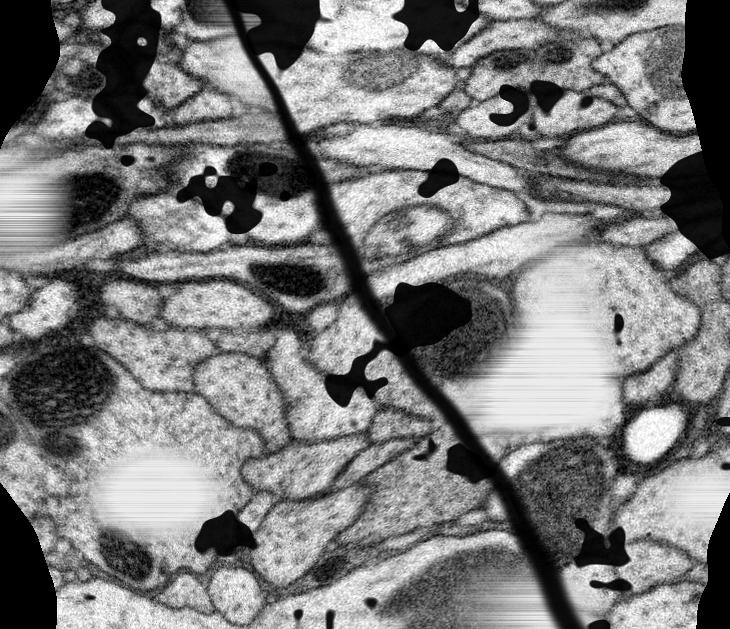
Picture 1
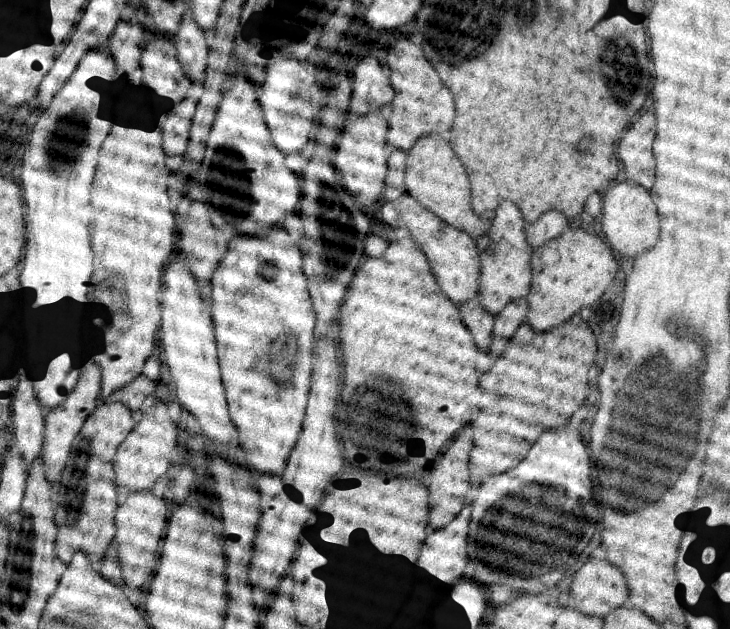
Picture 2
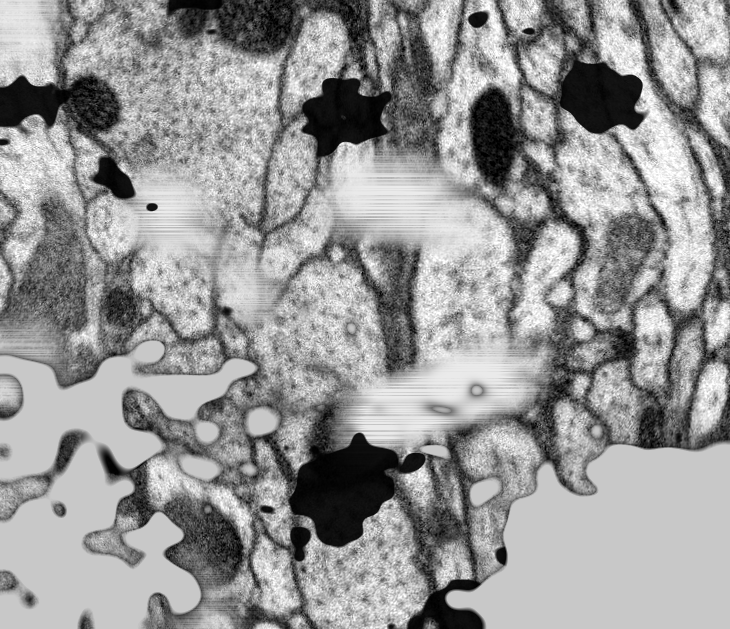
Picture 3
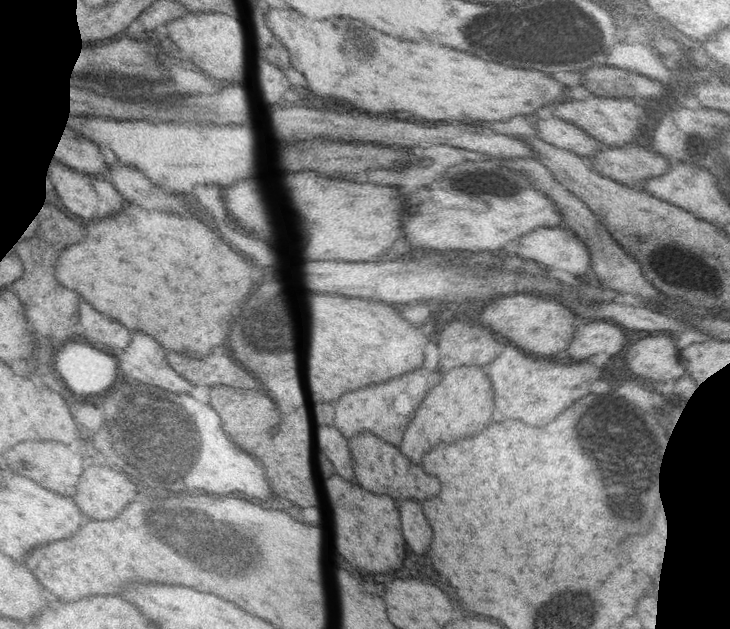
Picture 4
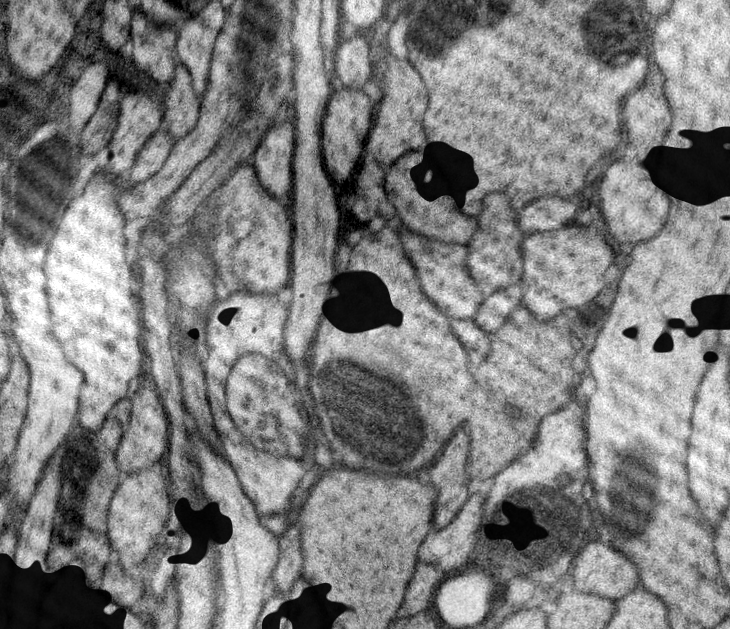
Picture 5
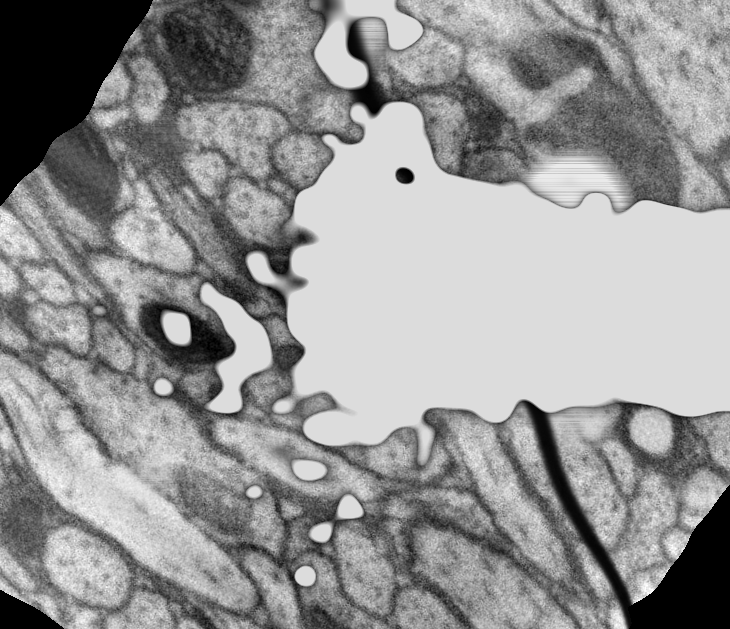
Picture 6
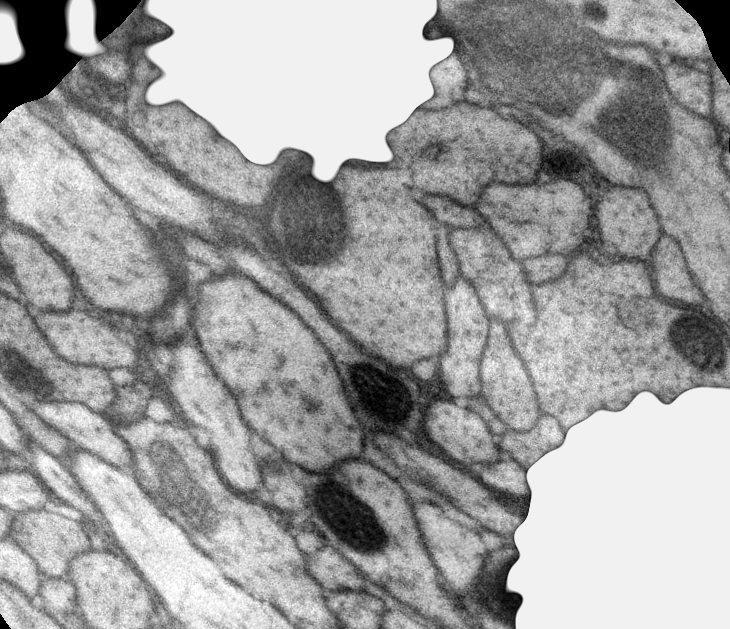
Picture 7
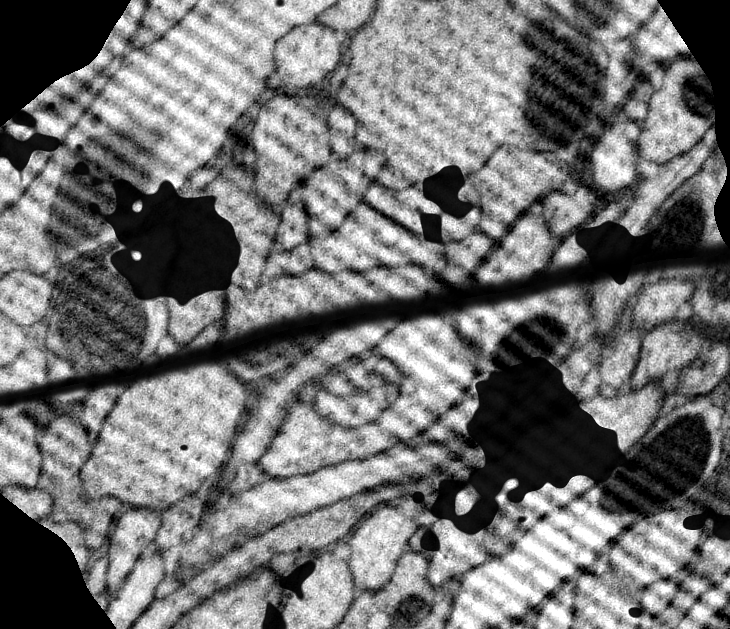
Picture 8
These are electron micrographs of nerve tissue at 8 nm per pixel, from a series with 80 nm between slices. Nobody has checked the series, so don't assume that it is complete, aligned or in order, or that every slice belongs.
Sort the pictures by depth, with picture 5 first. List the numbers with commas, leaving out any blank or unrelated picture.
5, 4, 8, 1, 2, 6, 7, 3

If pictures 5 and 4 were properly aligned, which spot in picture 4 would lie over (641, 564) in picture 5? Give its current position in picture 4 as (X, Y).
(116, 521)

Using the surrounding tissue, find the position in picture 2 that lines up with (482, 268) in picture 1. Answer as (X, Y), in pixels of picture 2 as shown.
(332, 438)

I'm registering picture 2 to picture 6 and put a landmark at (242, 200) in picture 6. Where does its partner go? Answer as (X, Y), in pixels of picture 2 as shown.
(372, 140)

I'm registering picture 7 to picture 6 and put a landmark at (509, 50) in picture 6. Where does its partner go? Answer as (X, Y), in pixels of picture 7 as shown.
(637, 150)

